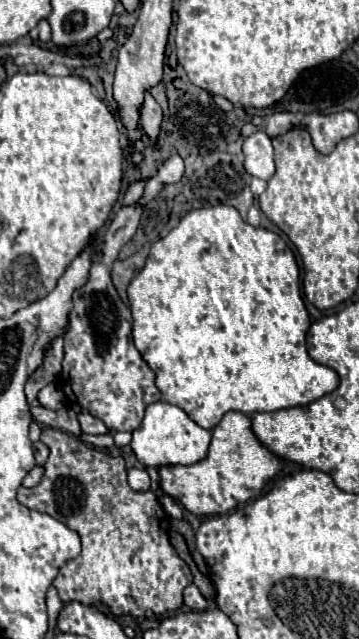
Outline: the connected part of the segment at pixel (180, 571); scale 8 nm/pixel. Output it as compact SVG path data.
M45 427L43 433L41 433L41 441L49 447L49 459L47 459L47 463L45 463L43 479L41 479L39 485L35 485L35 487L31 487L31 489L21 487L21 491L17 493L17 499L19 499L21 505L25 505L25 507L29 507L29 509L35 509L35 511L41 511L41 513L51 515L53 519L59 519L63 525L71 527L71 529L77 531L79 537L81 537L81 545L83 545L81 555L75 557L75 559L71 559L71 561L65 563L63 567L59 567L59 575L57 575L55 581L53 581L53 585L57 587L59 599L61 599L63 603L65 603L65 601L71 601L71 599L77 599L77 601L81 601L81 603L85 603L85 605L105 603L105 605L111 609L113 615L133 615L133 617L167 617L167 615L173 615L177 609L181 609L181 607L183 607L183 589L193 581L193 577L191 577L191 571L189 571L187 563L177 555L175 547L173 547L171 541L169 541L169 535L167 535L169 519L167 519L163 507L159 505L155 493L153 493L153 491L137 491L137 493L133 493L133 491L129 489L127 469L125 469L125 461L123 461L121 457L111 457L111 455L105 455L105 453L93 451L93 447L85 445L79 437L75 437L75 435L71 435L71 433Z

